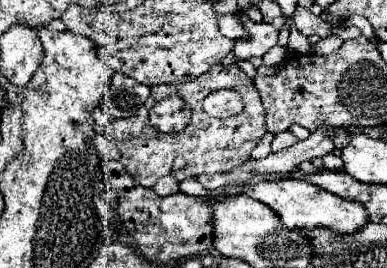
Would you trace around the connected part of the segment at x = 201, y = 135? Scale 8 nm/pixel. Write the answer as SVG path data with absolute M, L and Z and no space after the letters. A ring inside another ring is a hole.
M214 66L210 72L190 80L188 84L154 86L152 96L138 110L138 114L130 116L130 118L120 118L114 124L106 126L106 138L110 138L118 146L118 150L122 154L122 164L128 170L128 174L132 174L138 184L152 188L160 176L174 172L172 164L178 156L182 156L186 160L186 166L176 172L178 182L184 178L190 178L190 176L216 174L216 172L224 172L224 170L244 164L246 160L250 160L250 152L256 148L260 138L266 134L264 118L266 118L266 112L260 102L258 90L254 88L254 82L238 66ZM222 88L236 90L244 102L244 108L240 114L230 116L230 118L210 118L202 108L202 100L210 92L216 92ZM168 96L180 96L192 108L192 120L190 120L188 128L184 128L182 132L176 132L176 134L154 132L152 124L148 122L148 110L158 100L168 98Z

